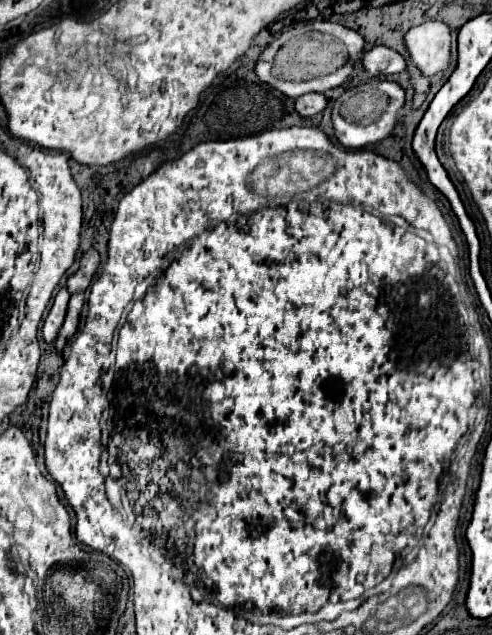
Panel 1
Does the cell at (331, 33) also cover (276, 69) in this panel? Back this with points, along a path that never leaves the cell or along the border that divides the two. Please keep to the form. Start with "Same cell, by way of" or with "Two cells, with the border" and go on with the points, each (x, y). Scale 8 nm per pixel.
Same cell, by way of (308, 58)

